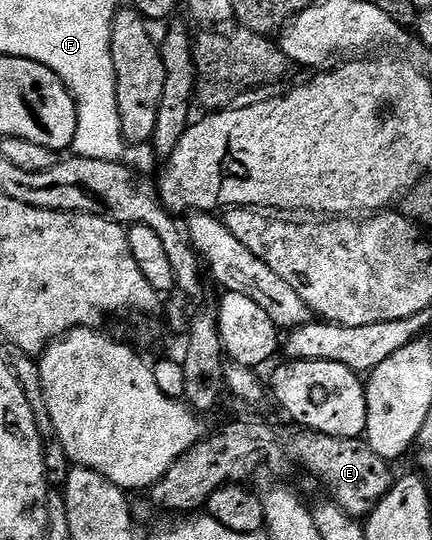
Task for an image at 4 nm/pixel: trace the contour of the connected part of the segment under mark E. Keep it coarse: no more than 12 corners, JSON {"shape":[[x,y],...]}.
{"shape":[[232,422],[151,486],[180,516],[264,461],[309,470],[357,520],[394,481],[359,438]]}

